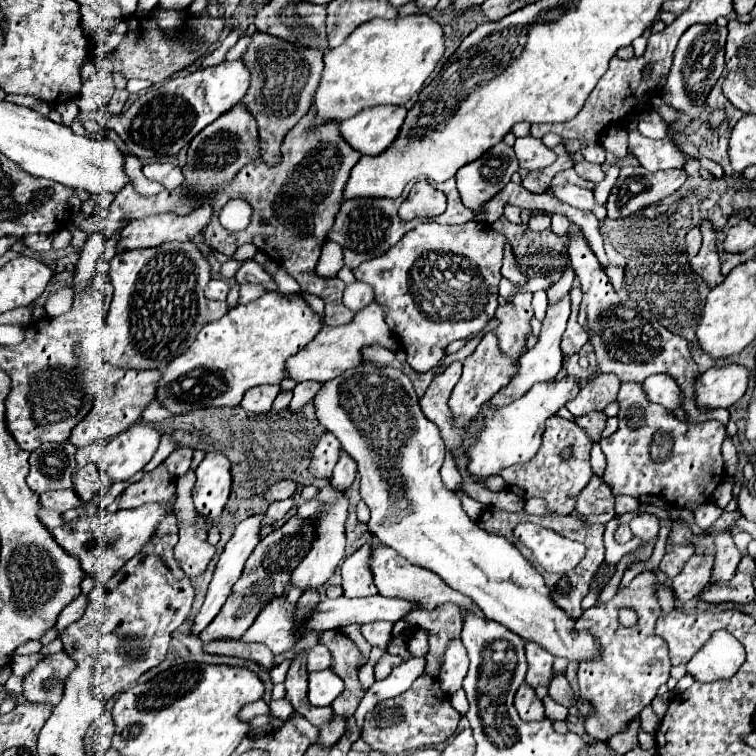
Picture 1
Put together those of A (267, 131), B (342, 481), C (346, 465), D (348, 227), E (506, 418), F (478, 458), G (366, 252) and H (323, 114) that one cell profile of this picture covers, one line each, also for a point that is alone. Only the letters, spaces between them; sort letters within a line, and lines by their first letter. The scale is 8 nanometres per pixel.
A
B C
D G
E F
H

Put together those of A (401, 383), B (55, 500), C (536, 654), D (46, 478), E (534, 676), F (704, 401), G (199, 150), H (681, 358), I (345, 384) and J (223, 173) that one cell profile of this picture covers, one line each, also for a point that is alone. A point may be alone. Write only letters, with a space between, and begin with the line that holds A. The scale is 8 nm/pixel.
A I
B
C E
D
F
G J
H

